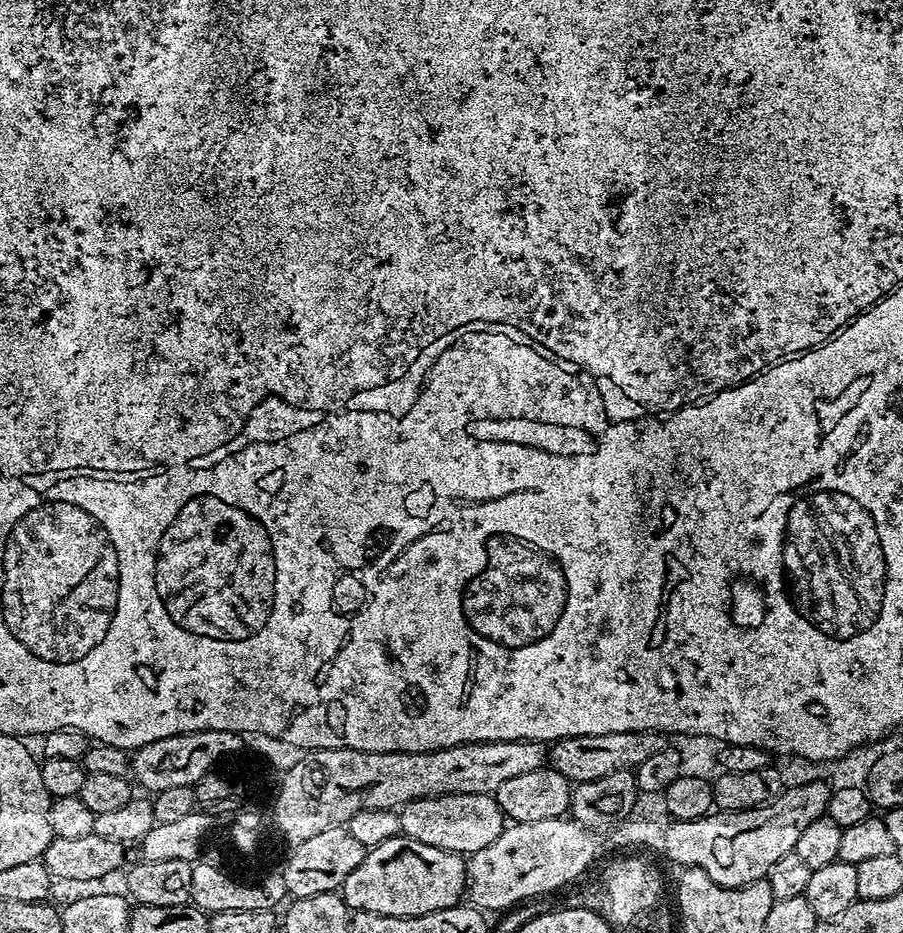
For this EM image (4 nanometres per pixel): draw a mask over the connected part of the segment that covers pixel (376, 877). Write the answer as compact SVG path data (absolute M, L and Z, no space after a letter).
M403 834L386 838L386 842L367 849L358 870L344 880L344 903L349 909L383 916L425 916L443 908L455 908L466 892L465 863L459 852L438 850Z

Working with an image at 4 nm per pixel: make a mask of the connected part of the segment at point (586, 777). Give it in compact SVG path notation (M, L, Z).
M607 732L589 736L567 736L565 740L555 741L550 748L550 766L562 774L569 782L585 784L602 778L611 772L634 770L646 758L658 754L666 747L663 732Z

